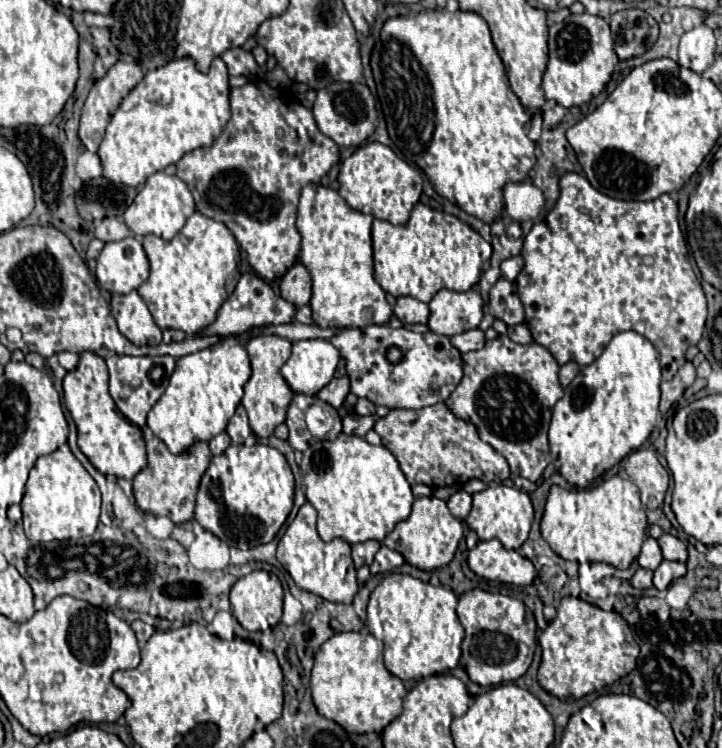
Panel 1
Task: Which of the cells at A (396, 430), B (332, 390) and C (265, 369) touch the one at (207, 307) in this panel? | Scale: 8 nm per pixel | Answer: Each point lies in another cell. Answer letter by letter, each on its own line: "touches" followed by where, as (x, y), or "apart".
A: apart
B: apart
C: apart

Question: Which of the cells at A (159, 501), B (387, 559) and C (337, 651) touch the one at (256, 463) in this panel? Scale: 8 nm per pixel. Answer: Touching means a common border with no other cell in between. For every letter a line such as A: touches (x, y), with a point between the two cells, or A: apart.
A: touches (198, 487)
B: apart
C: apart

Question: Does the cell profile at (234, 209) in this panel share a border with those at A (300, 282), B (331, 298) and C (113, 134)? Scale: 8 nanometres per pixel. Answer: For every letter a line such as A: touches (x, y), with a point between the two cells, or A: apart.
A: touches (288, 269)
B: touches (296, 215)
C: touches (217, 136)

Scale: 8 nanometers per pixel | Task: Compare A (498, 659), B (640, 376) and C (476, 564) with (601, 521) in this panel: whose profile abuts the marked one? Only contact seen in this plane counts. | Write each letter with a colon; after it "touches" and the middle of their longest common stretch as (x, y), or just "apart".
A: apart
B: touches (583, 488)
C: apart

